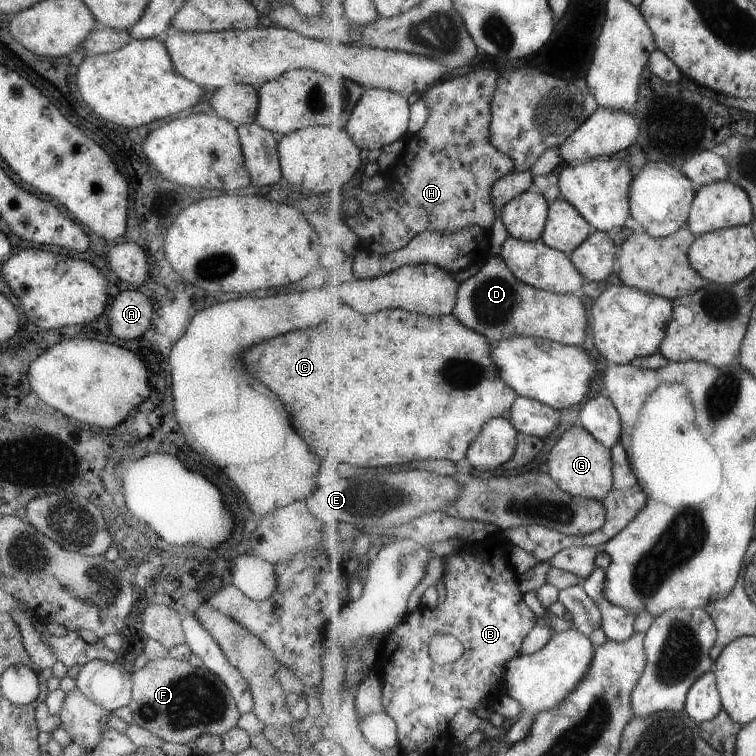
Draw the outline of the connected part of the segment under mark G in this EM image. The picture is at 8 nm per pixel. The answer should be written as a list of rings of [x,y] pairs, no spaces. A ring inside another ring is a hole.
[[[586,427],[569,428],[550,453],[548,466],[555,481],[570,494],[585,499],[605,500],[615,485],[615,462],[613,450],[608,448]]]

